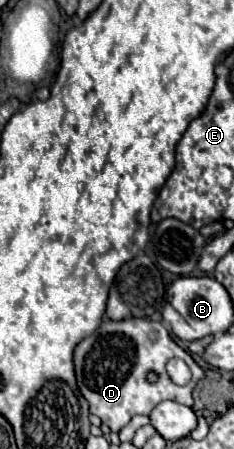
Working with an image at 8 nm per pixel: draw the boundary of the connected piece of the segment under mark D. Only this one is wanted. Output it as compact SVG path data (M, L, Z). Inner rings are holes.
M105 319L93 335L85 337L77 345L75 373L83 397L89 401L91 413L99 415L101 421L109 425L113 433L119 433L133 415L149 415L153 407L165 399L191 407L191 391L197 385L197 381L205 377L205 371L193 361L193 357L171 339L165 325L147 319ZM171 357L181 357L191 367L193 379L185 387L175 385L165 371L165 363ZM149 371L157 373L159 381L147 381Z

